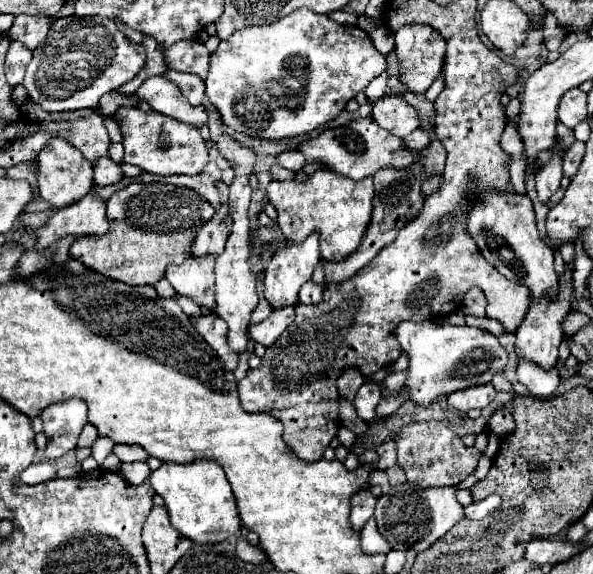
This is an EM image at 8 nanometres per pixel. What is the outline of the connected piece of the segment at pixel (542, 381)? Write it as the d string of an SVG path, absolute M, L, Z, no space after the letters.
M527 359L519 361L517 377L519 377L519 383L523 383L531 391L531 395L535 395L535 397L551 397L555 387L561 381L557 369L545 371Z

